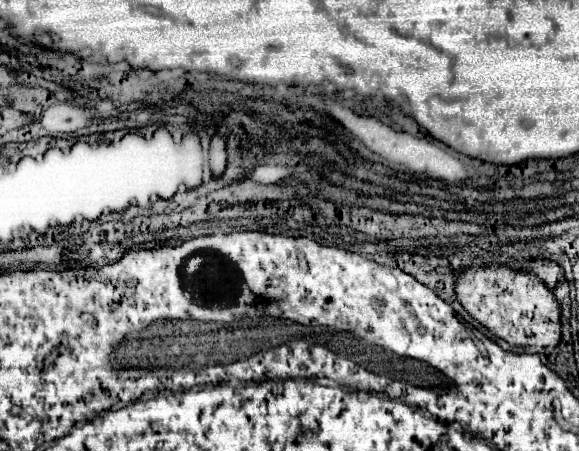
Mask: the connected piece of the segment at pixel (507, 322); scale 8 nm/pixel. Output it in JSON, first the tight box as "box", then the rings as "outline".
{"box":[456,266,560,348],"outline":[[[484,266],[484,268],[470,268],[464,276],[456,282],[456,294],[460,304],[466,312],[476,318],[482,326],[486,326],[498,338],[504,338],[508,344],[514,346],[544,346],[554,348],[560,342],[560,306],[554,294],[534,276],[524,272],[512,272],[506,266]]]}

